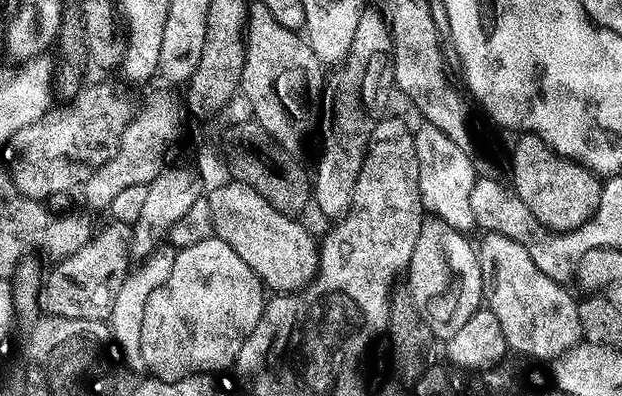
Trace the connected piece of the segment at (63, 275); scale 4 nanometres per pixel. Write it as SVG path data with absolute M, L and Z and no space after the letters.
M113 224L113 229L104 229L92 236L74 255L55 262L51 266L52 274L43 278L40 286L40 311L50 317L64 317L73 323L91 323L111 318L116 297L125 288L130 262L130 229L127 224Z

